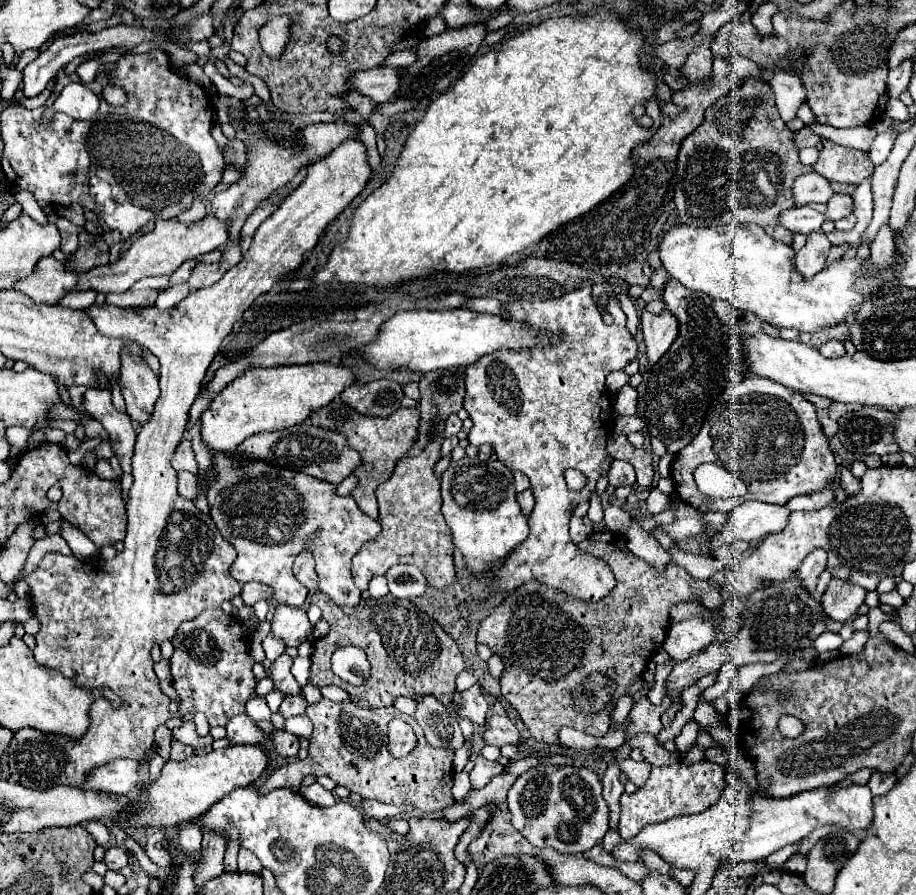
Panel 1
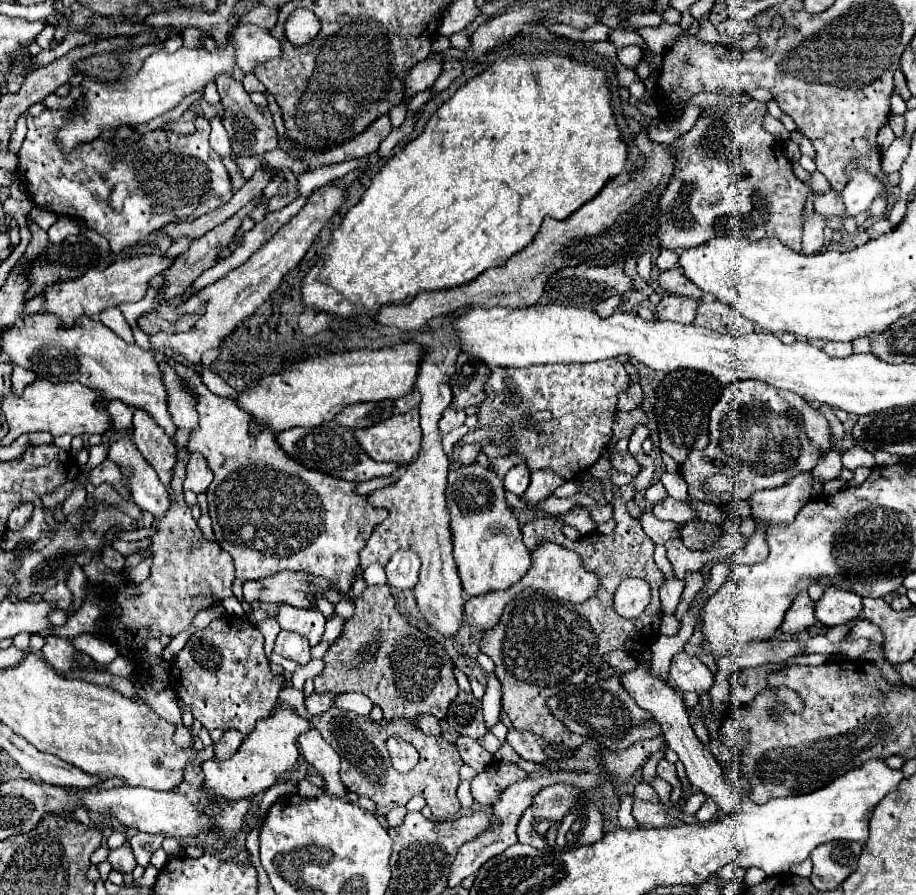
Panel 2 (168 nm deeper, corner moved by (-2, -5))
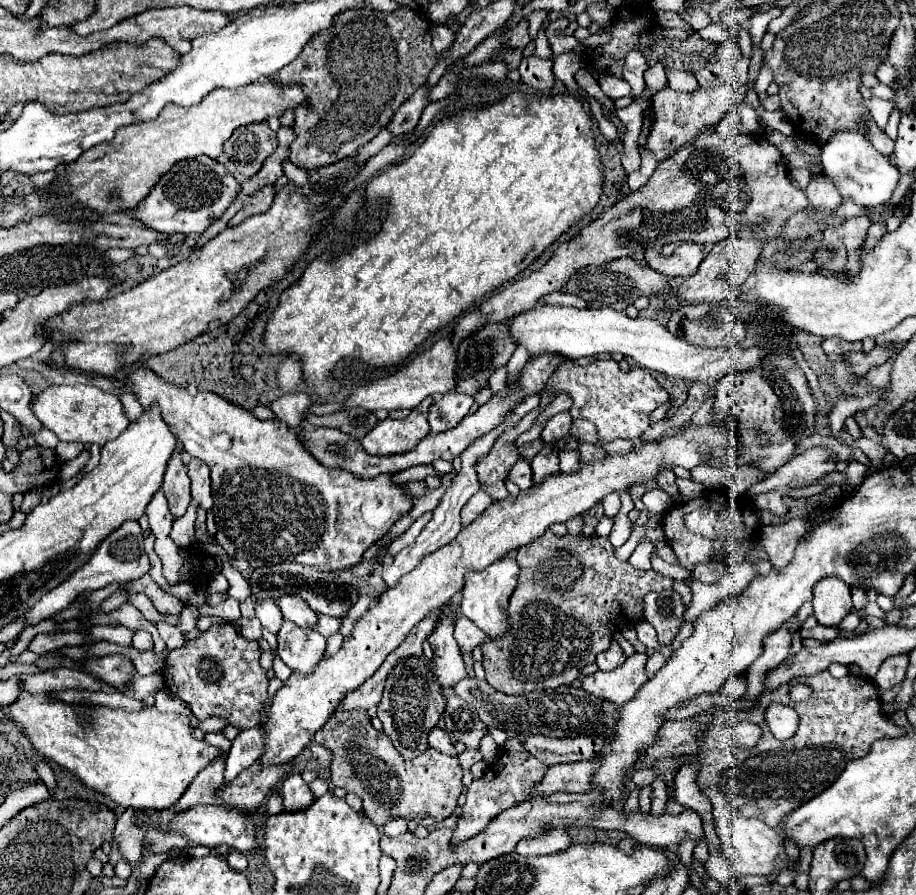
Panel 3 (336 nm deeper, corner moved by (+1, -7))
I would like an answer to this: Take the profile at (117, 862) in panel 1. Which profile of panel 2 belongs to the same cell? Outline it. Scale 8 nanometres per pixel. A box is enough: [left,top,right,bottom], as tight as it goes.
[107,842,137,874]

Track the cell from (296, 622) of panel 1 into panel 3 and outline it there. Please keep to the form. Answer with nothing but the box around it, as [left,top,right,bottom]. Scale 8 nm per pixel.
[278,594,318,630]

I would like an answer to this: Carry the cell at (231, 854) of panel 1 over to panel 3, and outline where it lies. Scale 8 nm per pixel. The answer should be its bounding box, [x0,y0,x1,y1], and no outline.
[314,710,462,826]

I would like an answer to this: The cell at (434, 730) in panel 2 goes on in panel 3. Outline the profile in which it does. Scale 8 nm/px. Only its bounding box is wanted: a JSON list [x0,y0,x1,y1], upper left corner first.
[428,726,456,756]

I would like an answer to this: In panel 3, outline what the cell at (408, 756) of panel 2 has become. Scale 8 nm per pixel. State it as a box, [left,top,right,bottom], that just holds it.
[378,656,446,760]

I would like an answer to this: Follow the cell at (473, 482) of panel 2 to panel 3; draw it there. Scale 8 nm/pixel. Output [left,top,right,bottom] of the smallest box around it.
[460,556,520,638]

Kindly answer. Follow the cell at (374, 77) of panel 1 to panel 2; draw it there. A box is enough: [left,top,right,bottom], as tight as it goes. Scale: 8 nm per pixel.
[407,52,443,96]

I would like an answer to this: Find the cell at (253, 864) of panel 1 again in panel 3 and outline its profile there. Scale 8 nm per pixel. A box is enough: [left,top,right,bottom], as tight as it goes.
[228,850,248,870]

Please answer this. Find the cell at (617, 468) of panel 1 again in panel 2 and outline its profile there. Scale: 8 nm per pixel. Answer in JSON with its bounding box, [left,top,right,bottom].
[611,452,639,476]

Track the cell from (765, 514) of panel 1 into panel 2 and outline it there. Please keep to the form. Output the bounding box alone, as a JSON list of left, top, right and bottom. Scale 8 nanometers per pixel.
[749,472,815,526]

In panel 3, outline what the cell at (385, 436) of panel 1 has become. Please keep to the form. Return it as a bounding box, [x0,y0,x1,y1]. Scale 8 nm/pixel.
[362,398,432,456]

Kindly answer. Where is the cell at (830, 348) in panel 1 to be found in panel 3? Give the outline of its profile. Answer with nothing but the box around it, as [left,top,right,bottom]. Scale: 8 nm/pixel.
[822,338,862,356]

